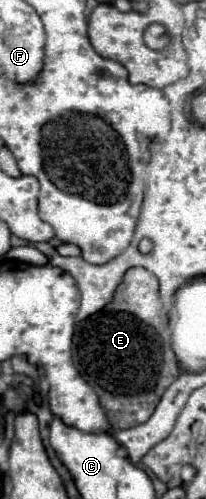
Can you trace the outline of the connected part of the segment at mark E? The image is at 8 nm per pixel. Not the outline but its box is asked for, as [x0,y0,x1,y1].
[73,268,179,430]

